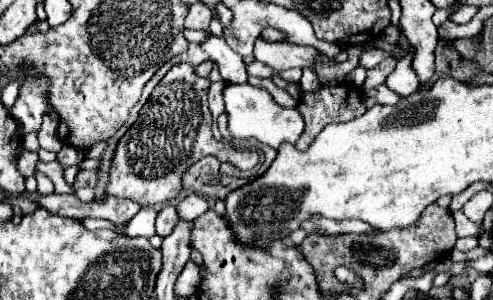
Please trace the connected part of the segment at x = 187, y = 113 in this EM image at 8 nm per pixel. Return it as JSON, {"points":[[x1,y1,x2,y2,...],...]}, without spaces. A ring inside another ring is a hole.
{"points":[[177,62,157,84,147,104,141,108,137,122,119,140,113,156,111,180,107,192,117,198,129,198,141,206,169,202,181,192,181,176,205,156,231,162,239,170,251,170,259,156,255,150,235,150,227,142,219,142,211,134,211,112,207,106,209,80,199,78,187,62]]}

